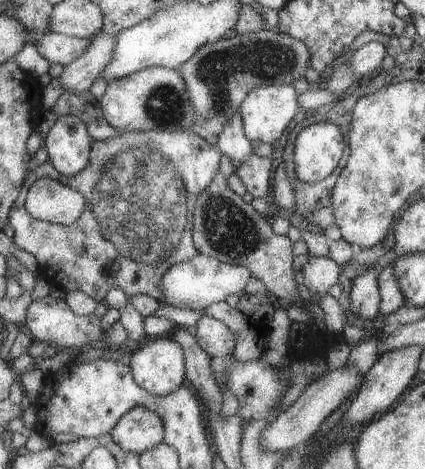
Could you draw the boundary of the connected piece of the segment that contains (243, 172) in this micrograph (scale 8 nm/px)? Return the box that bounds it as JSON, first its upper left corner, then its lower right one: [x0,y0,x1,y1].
[235,153,272,198]

